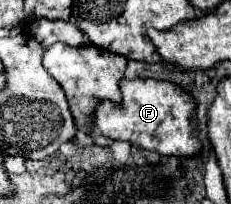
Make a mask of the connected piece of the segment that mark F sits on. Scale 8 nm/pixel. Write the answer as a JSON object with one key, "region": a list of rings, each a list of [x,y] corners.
{"region":[[[121,79],[123,101],[99,101],[91,123],[93,129],[109,139],[129,141],[137,147],[157,151],[161,155],[195,155],[201,141],[195,137],[195,101],[175,83],[157,79]]]}

